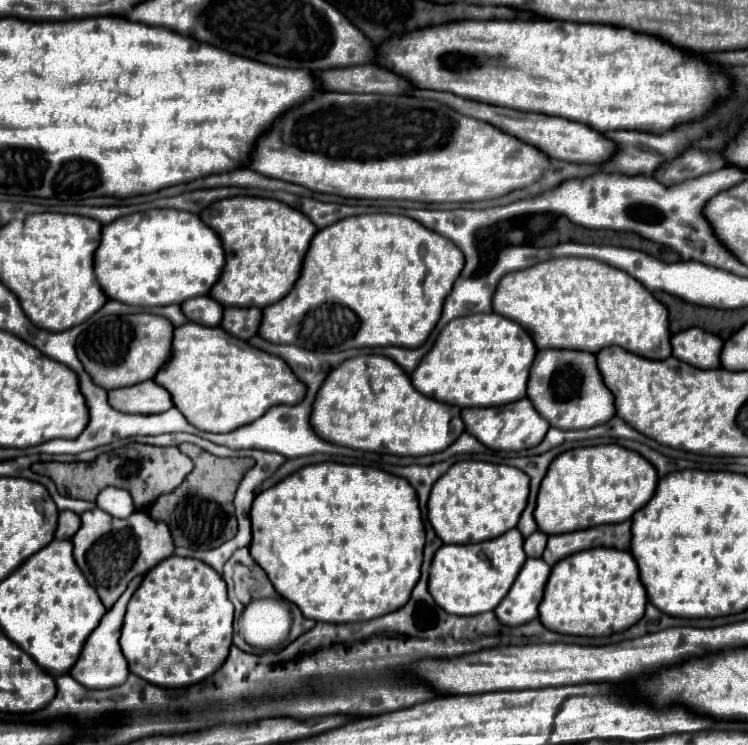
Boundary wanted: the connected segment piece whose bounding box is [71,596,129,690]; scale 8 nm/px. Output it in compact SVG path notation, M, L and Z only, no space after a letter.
M121 596L111 610L107 610L107 614L101 618L99 626L91 632L91 636L87 638L85 646L83 646L83 652L79 656L79 660L75 662L75 666L71 668L71 676L91 688L91 690L97 690L97 688L113 688L113 686L121 686L127 676L129 676L129 666L127 666L127 660L121 652L121 646L119 646L119 634L121 634L121 626L123 626L123 616L125 616L125 606L127 606L129 598Z

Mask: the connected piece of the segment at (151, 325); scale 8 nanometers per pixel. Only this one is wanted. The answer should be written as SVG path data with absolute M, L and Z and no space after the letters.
M125 314L125 316L105 316L91 324L77 338L77 356L91 376L91 380L105 388L133 386L151 380L153 374L165 364L171 352L173 324L155 314Z

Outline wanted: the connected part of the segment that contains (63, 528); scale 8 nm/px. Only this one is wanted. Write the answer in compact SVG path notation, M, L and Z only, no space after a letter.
M59 512L59 526L57 526L57 532L55 532L55 538L57 540L71 540L73 534L79 530L81 526L81 520L75 512Z

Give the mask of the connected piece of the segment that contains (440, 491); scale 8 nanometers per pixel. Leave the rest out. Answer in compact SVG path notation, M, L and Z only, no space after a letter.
M457 462L433 486L429 522L445 544L485 542L515 528L529 498L529 476L519 468L489 462Z

